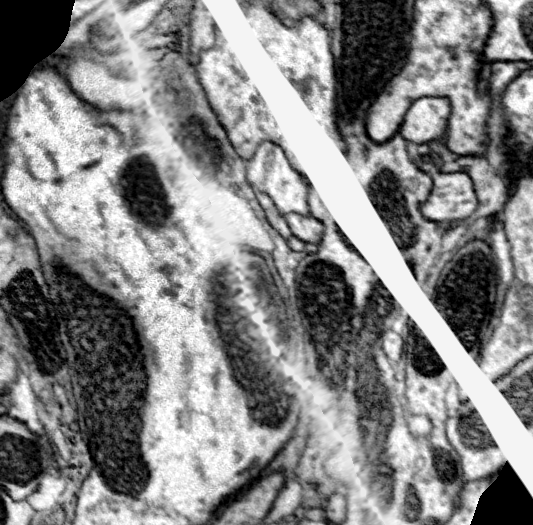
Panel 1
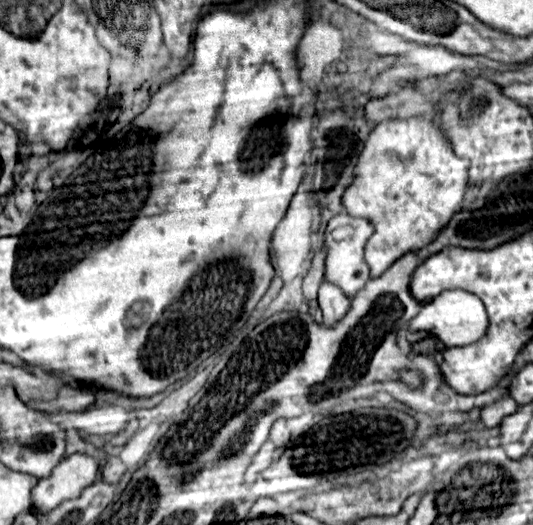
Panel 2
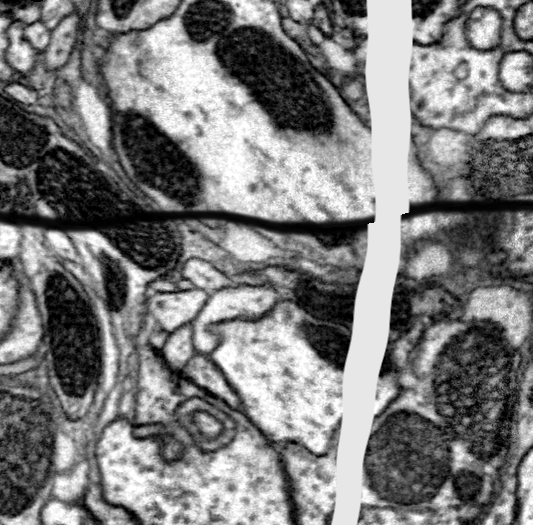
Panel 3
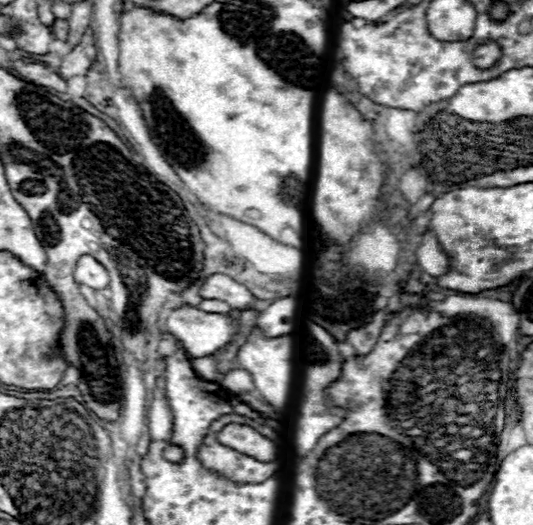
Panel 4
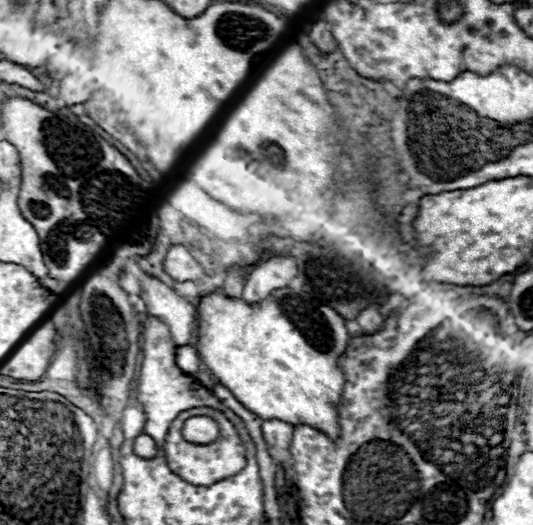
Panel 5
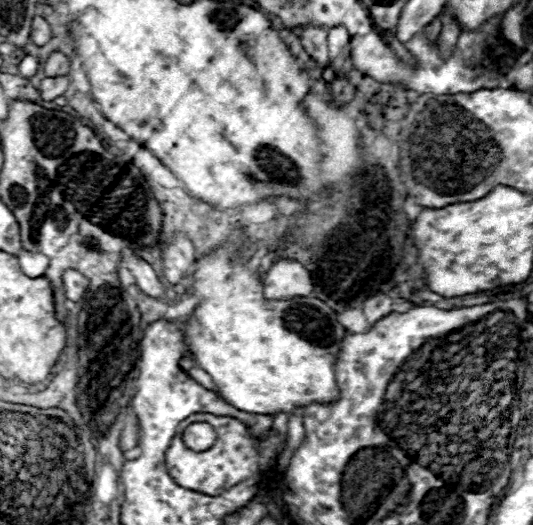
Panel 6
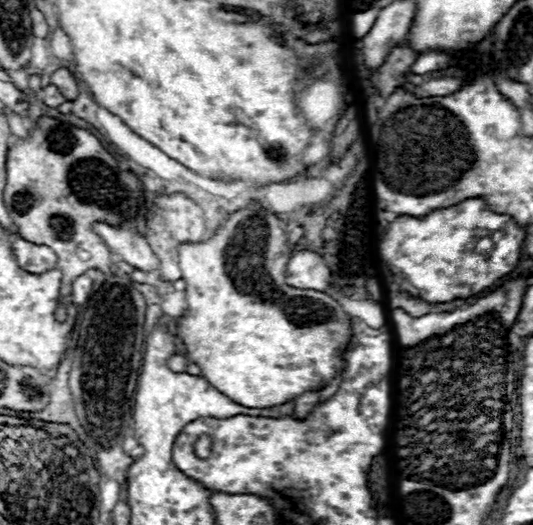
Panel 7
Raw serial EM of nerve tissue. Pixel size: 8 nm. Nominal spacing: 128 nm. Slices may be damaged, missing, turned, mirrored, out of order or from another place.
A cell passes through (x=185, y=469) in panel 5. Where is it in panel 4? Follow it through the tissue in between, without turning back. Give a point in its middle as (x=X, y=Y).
(x=233, y=465)

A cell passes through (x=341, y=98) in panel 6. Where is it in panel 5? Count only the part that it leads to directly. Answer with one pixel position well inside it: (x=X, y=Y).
(x=321, y=34)

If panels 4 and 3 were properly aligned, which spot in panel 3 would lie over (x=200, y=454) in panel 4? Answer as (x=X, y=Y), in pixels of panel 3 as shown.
(x=154, y=439)

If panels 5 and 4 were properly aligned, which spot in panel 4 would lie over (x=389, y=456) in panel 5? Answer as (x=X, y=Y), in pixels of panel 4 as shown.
(x=369, y=456)

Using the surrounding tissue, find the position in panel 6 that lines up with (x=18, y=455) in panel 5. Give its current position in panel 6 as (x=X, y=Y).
(x=24, y=464)

